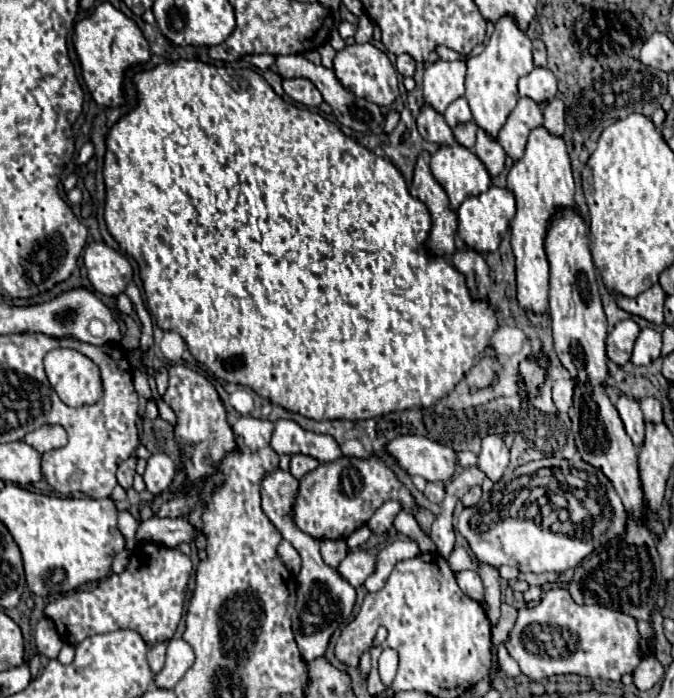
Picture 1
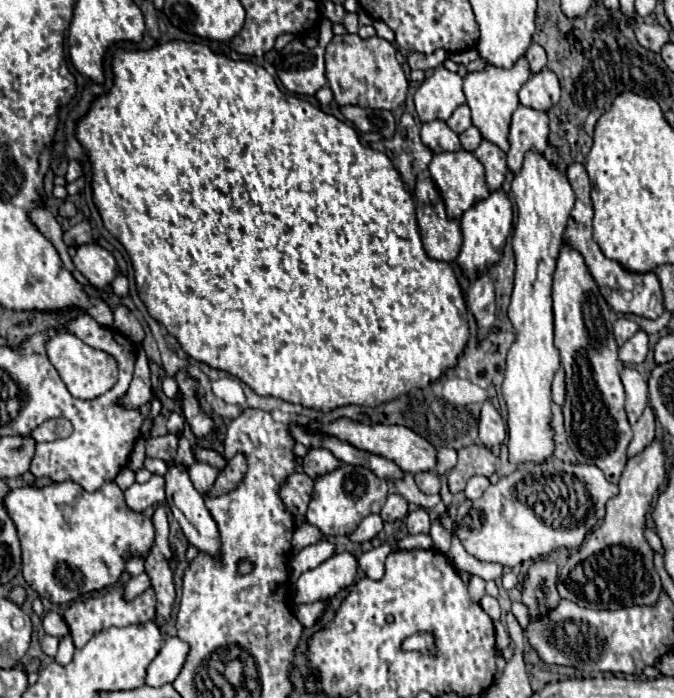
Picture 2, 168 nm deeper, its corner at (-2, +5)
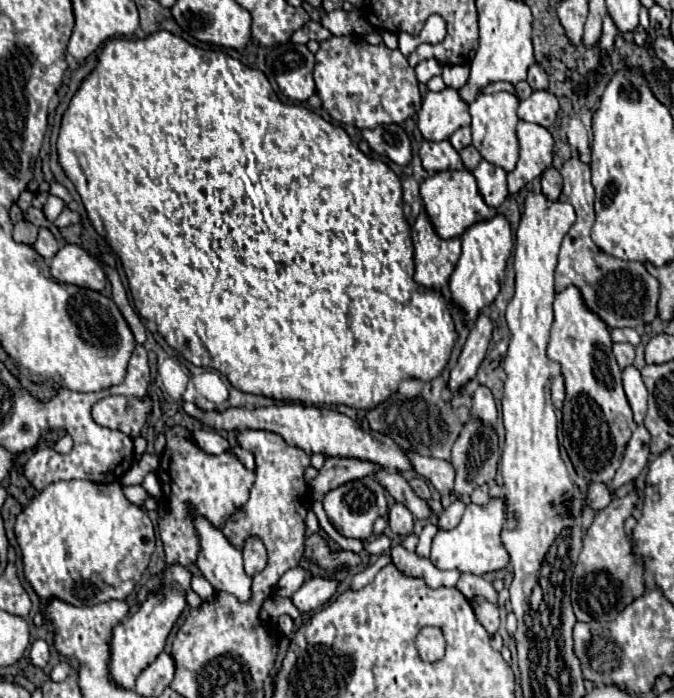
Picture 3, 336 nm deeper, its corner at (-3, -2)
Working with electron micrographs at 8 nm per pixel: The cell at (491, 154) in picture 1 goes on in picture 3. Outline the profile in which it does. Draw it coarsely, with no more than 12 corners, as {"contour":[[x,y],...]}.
{"contour":[[482,161],[472,175],[488,207],[506,201],[506,171]]}

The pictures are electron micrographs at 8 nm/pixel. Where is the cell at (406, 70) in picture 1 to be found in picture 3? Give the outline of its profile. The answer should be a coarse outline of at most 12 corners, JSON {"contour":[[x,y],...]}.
{"contour":[[436,59],[418,63],[416,77],[428,83],[434,75],[442,75],[442,63]]}

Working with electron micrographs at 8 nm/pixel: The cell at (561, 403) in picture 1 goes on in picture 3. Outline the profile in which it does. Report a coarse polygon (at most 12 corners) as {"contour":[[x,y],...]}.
{"contour":[[562,375],[552,381],[552,403],[562,409],[564,379]]}

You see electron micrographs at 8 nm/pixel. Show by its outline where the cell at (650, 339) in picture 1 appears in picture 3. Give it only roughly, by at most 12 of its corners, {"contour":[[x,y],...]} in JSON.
{"contour":[[614,343],[612,351],[620,369],[632,365],[634,347]]}

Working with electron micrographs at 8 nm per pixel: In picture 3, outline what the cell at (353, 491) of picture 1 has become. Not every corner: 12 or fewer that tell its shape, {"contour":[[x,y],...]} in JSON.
{"contour":[[356,479],[324,497],[340,535],[366,541],[388,513],[384,487]]}

